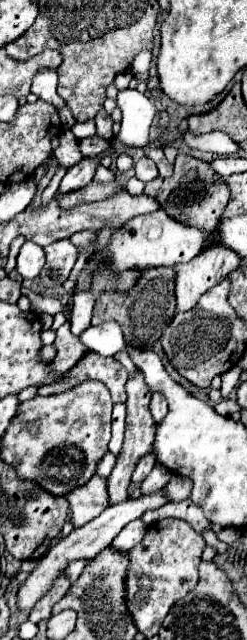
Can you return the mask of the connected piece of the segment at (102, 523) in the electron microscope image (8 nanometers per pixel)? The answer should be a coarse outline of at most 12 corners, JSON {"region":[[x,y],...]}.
{"region":[[163,488],[105,508],[51,546],[17,596],[19,608],[51,588],[67,564],[93,558],[131,520],[169,500]]}

